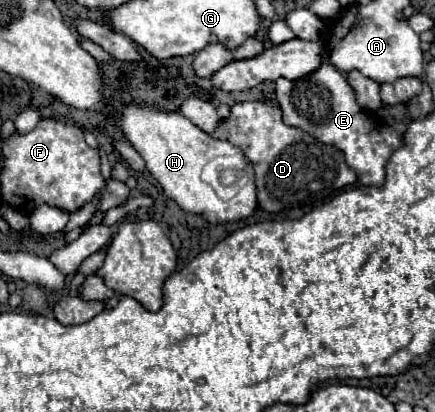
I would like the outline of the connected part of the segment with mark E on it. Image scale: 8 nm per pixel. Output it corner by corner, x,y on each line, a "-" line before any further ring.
323,62
315,72
299,80
281,78
277,80
277,98
287,126
297,126
319,142
337,146
345,154
347,166
355,170
363,186
381,186
385,162
389,160
389,154
401,146
403,134
391,126
379,126
373,120
369,126
367,112
357,104
353,88
339,70
335,70
329,62

